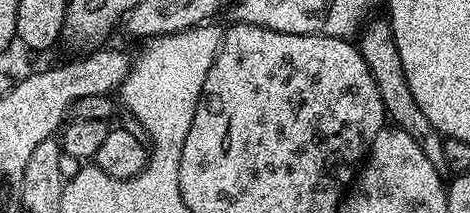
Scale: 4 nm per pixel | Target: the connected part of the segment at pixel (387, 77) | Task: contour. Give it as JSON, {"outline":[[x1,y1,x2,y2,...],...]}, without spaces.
{"outline":[[370,20,360,30,359,48,375,79,375,87,379,87,379,99,383,99,383,107,388,120,396,128,407,131,407,135,411,135,411,139,419,143,423,155,427,155,427,160,431,162,431,167,435,167,437,173,448,174,447,158,443,155,446,138,442,137,440,131,433,126,431,119,423,115,419,103,415,103,415,95,411,95,411,83,407,83,407,71,403,71,403,59,399,59,399,47,395,47,393,29,388,20,372,21]]}

